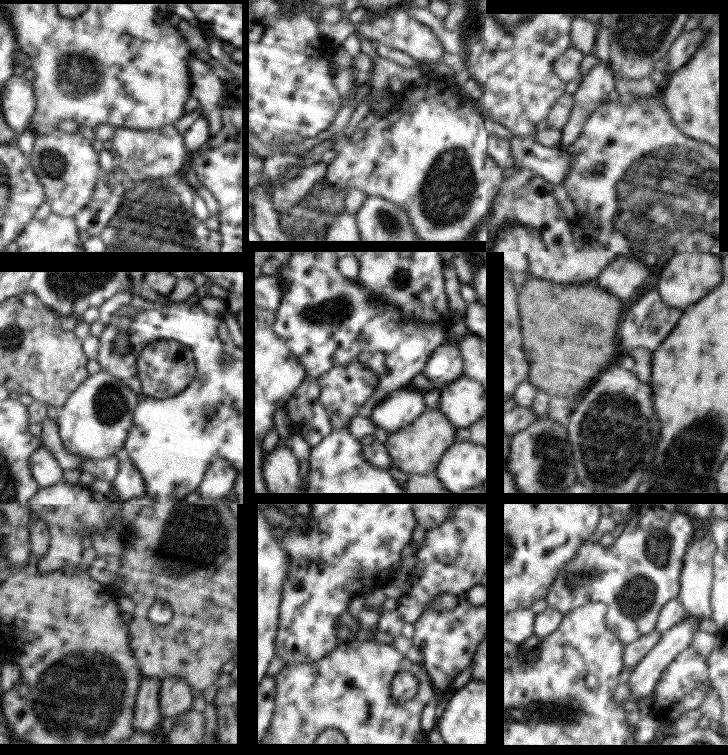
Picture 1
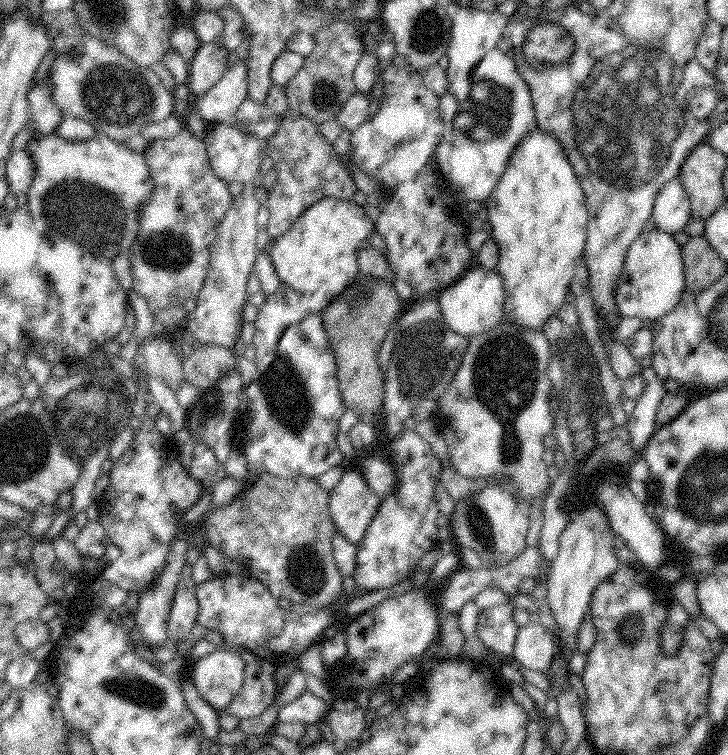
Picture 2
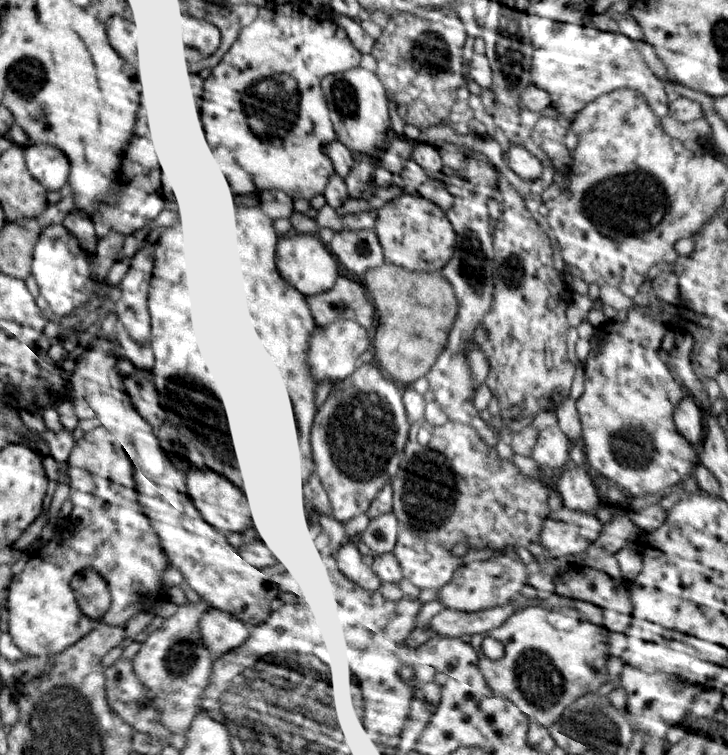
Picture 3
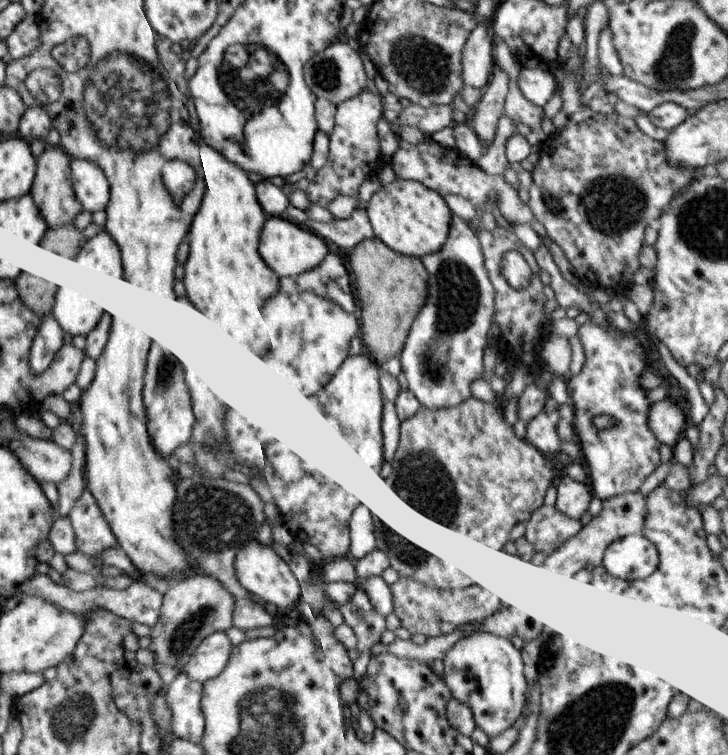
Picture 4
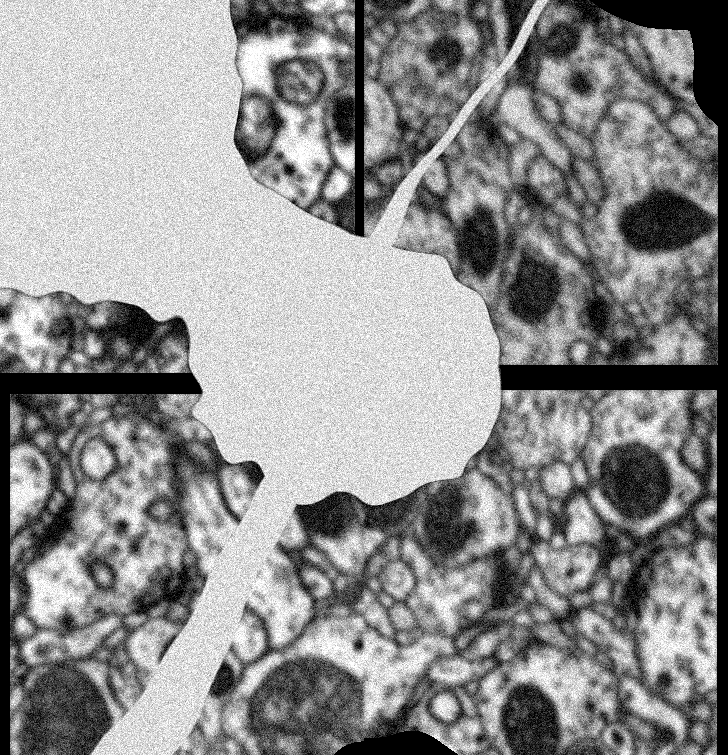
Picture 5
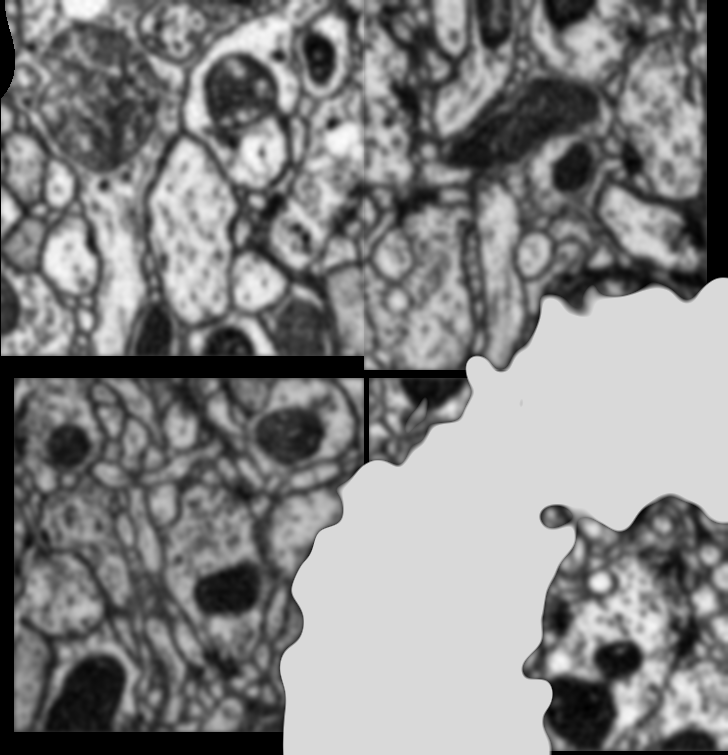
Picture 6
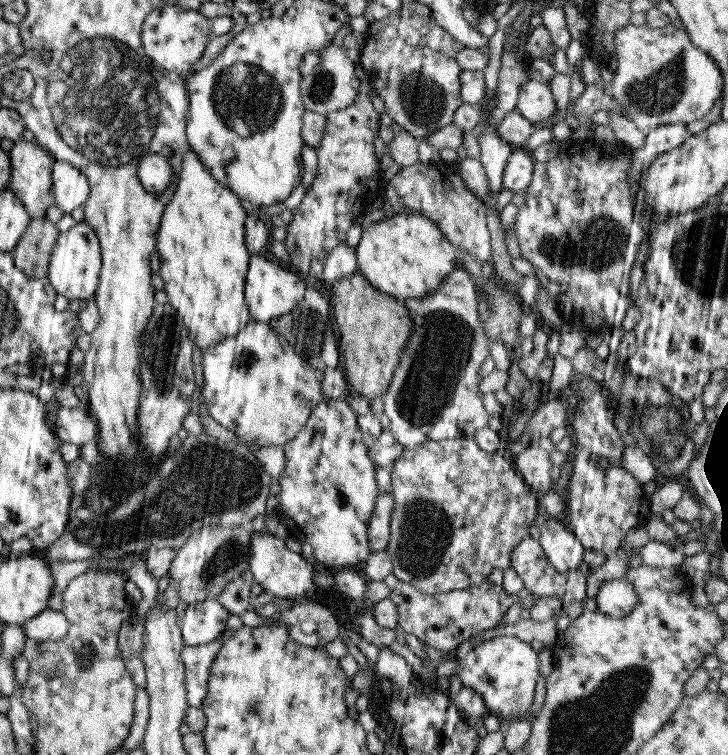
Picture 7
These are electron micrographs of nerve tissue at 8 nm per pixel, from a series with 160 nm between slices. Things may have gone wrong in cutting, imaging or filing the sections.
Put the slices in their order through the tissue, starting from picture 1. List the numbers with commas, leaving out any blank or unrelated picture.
1, 5, 3, 4, 7, 6, 2

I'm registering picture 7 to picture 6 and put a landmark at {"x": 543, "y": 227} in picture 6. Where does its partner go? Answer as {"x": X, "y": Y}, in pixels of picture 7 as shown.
{"x": 201, "y": 596}

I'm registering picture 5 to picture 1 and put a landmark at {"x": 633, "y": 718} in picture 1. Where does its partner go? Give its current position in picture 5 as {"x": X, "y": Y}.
{"x": 612, "y": 226}

